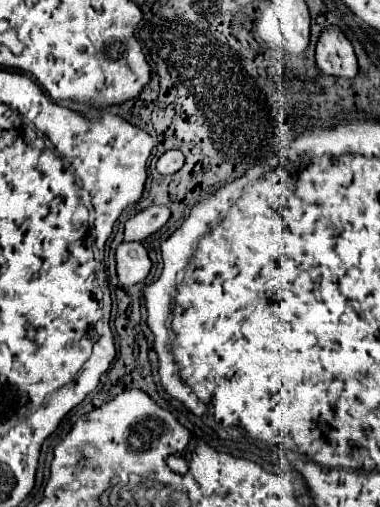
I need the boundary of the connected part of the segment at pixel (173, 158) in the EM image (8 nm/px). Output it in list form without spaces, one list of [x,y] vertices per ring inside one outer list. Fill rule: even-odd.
[[[165,151],[157,159],[157,171],[161,175],[173,175],[183,167],[183,163],[185,163],[185,157],[181,151]]]

